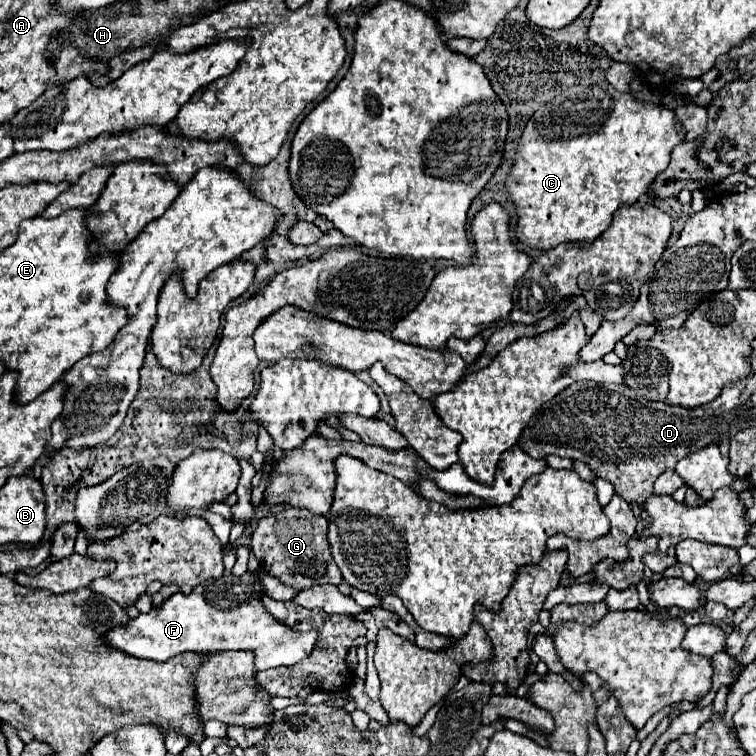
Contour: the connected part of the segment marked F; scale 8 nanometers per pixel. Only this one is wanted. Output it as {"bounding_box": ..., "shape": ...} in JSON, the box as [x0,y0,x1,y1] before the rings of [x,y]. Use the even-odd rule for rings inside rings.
{"bounding_box":[106,573,318,671],"shape":[[[224,573],[218,579],[200,583],[190,595],[176,593],[162,607],[152,607],[148,615],[138,615],[126,627],[112,629],[106,635],[106,641],[128,655],[150,661],[168,661],[184,651],[216,653],[244,649],[254,651],[258,671],[296,665],[300,659],[310,655],[318,633],[300,633],[276,621],[262,605],[262,591],[264,587],[256,573],[244,573],[242,577]]]}

